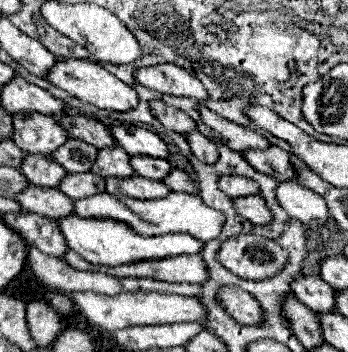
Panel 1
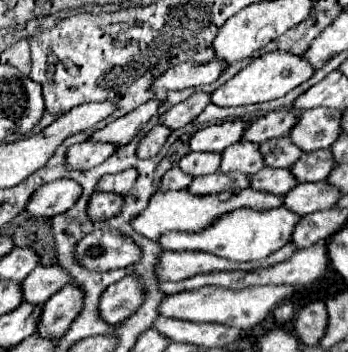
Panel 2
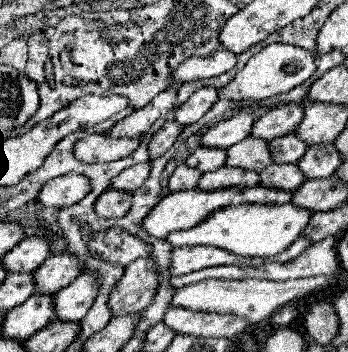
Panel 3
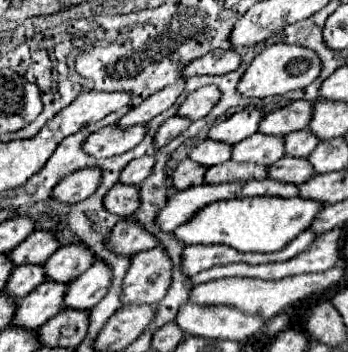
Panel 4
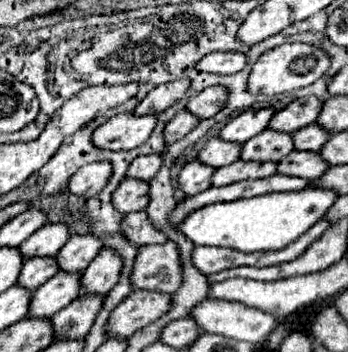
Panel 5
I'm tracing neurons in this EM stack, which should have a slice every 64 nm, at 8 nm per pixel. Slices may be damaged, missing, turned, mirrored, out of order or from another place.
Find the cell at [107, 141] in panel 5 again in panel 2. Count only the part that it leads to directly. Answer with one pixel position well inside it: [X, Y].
[86, 155]

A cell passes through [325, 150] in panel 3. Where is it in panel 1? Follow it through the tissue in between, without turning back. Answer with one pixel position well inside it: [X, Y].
[40, 170]

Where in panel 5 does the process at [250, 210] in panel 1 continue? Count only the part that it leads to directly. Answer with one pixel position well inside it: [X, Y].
[132, 196]

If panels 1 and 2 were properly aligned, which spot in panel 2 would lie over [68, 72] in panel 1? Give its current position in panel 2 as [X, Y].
[279, 72]

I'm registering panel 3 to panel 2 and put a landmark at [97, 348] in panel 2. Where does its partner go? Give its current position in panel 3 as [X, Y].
[98, 348]

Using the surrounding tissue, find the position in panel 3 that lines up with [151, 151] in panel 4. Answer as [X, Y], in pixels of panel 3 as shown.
[156, 153]

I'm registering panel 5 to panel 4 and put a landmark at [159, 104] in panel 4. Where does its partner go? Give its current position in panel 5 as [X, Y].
[158, 104]

